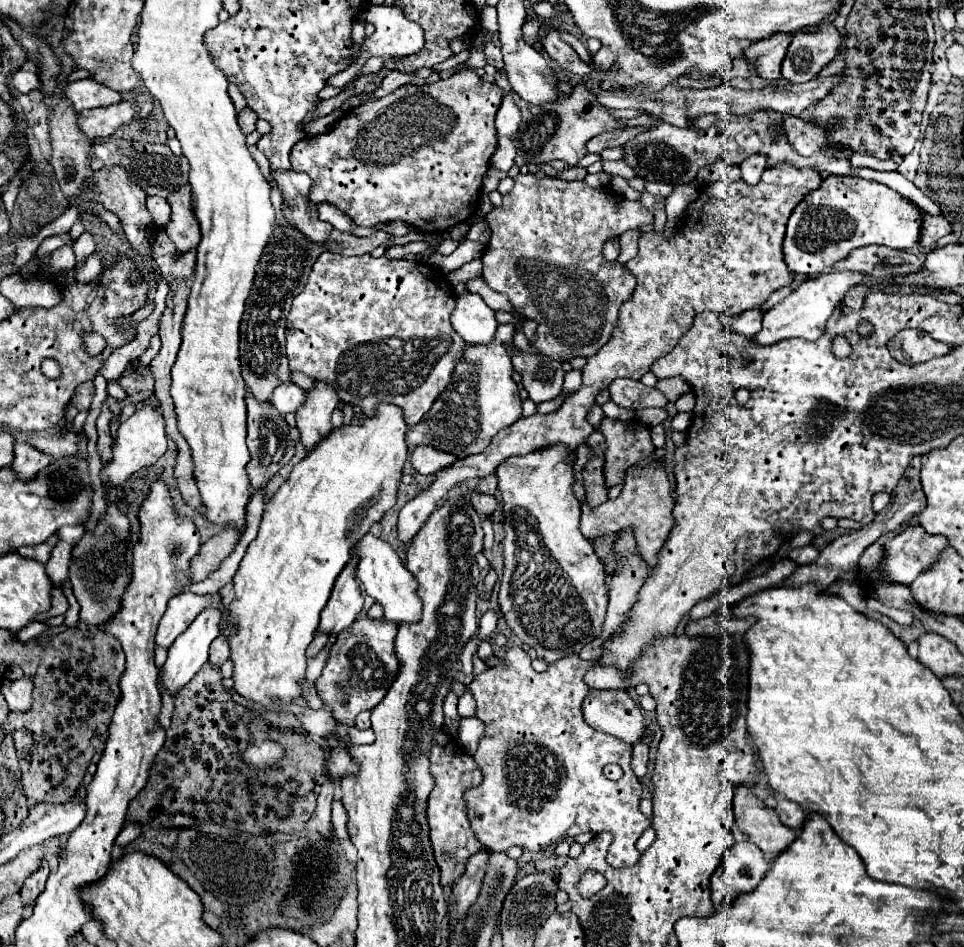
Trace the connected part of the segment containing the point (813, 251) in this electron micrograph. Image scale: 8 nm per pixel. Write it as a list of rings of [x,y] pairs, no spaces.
[[[825,176],[821,188],[809,192],[793,210],[783,240],[783,258],[795,274],[825,274],[855,248],[881,244],[907,250],[919,244],[921,212],[885,184],[859,176]]]

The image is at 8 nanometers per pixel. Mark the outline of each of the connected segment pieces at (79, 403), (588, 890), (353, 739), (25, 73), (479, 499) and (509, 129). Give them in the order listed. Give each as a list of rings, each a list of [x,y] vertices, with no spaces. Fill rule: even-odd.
[[[83,382],[83,384],[79,384],[79,388],[75,390],[75,396],[73,396],[73,406],[77,408],[77,410],[89,410],[89,406],[91,406],[91,400],[93,400],[93,382]]]
[[[585,872],[577,884],[579,884],[577,888],[579,888],[581,896],[595,896],[599,892],[599,888],[603,888],[607,884],[607,880],[599,872]]]
[[[355,726],[347,728],[347,741],[352,744],[365,745],[374,741],[375,736],[371,728],[360,731]]]
[[[19,70],[19,72],[13,74],[11,84],[13,84],[13,88],[17,88],[19,92],[29,94],[31,90],[35,90],[35,88],[39,86],[39,76],[37,76],[35,72],[31,72],[31,70]]]
[[[475,492],[475,494],[471,494],[471,500],[475,502],[475,510],[477,510],[479,514],[491,516],[491,514],[495,514],[495,510],[497,510],[497,500],[495,500],[493,496]]]
[[[505,94],[501,98],[501,106],[495,114],[495,128],[497,128],[497,136],[515,136],[515,132],[519,130],[519,108],[515,108],[515,102],[509,94]]]

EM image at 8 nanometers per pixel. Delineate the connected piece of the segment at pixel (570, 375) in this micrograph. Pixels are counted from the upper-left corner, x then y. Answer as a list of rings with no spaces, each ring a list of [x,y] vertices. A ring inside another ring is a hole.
[[[571,370],[565,374],[565,384],[563,384],[561,394],[569,396],[569,392],[577,392],[579,386],[581,386],[581,370]]]

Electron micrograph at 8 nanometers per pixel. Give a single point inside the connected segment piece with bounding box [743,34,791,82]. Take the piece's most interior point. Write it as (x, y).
(766, 55)

